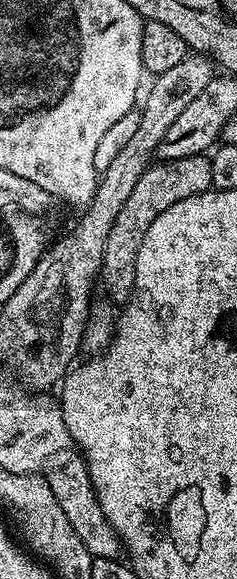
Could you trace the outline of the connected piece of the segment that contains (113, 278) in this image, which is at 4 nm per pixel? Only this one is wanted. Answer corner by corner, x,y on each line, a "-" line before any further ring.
205,154
154,163
139,178
139,182
135,182
135,190
131,190
127,202
123,202
123,210
119,210
119,216
107,234
107,246
103,246
99,278
103,284
105,282
114,305
124,306
129,302
135,286
135,258
139,258
139,246
143,243
151,222
155,222
155,218
159,218
167,206
175,206
175,202
183,202
183,198
203,194
212,188
209,156

